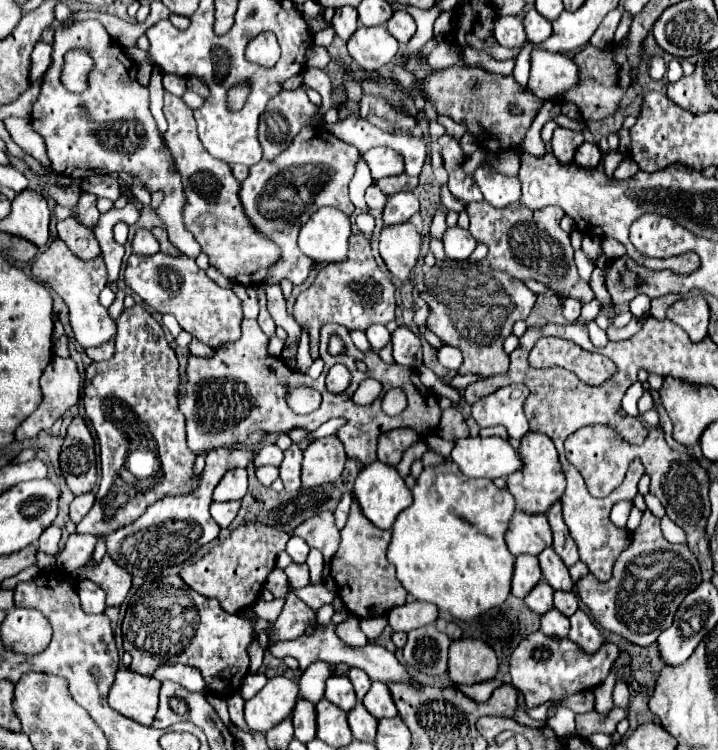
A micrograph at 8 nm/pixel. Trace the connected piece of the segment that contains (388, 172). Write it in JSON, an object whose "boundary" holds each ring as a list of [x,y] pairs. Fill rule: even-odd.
{"boundary":[[[372,148],[362,154],[362,158],[368,164],[374,180],[380,180],[384,176],[398,176],[404,172],[404,162],[400,160],[398,152],[392,152],[392,148]]]}

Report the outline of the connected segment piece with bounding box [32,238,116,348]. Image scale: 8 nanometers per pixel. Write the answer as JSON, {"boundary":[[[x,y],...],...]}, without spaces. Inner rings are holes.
{"boundary":[[[56,238],[48,250],[44,254],[40,254],[34,262],[32,262],[32,274],[34,278],[44,284],[50,284],[50,288],[54,288],[62,298],[64,302],[68,304],[70,308],[70,324],[74,328],[74,334],[76,334],[76,340],[84,346],[84,348],[90,348],[90,346],[100,346],[100,344],[106,344],[110,342],[114,336],[116,336],[116,322],[114,318],[108,314],[108,310],[98,302],[98,294],[102,292],[102,288],[108,284],[108,276],[106,276],[106,266],[104,266],[104,260],[102,256],[96,258],[96,260],[90,260],[90,262],[82,262],[78,260],[70,248],[60,240]]]}

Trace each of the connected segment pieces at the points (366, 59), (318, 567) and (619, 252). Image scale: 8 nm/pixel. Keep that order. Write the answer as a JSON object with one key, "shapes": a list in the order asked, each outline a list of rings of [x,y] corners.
{"shapes":[[[[360,26],[348,40],[348,52],[360,68],[378,70],[394,60],[398,54],[398,42],[390,36],[386,26]]],[[[312,548],[310,554],[308,554],[308,560],[306,560],[308,568],[310,568],[310,582],[316,584],[316,582],[322,582],[320,578],[320,572],[322,572],[322,566],[324,566],[324,558],[322,558],[322,552]]],[[[604,238],[604,252],[608,254],[608,258],[616,260],[616,258],[622,258],[622,256],[626,254],[626,248],[624,248],[624,244],[620,244],[618,240]]]]}

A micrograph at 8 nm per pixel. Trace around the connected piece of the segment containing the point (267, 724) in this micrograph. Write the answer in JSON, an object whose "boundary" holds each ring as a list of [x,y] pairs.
{"boundary":[[[274,676],[268,684],[244,704],[244,716],[250,730],[268,732],[282,720],[286,720],[296,704],[298,698],[298,684],[284,678]]]}

